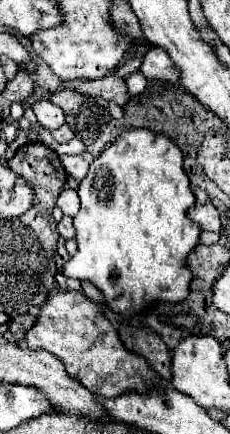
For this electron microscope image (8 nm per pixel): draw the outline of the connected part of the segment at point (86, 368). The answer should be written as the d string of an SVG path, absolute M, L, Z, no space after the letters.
M54 292L54 294L50 294L48 300L40 306L36 324L26 332L26 344L30 350L42 348L42 350L52 352L58 360L62 360L66 372L96 396L116 398L128 390L138 390L138 392L146 390L146 380L142 376L144 366L140 368L140 364L148 364L148 362L142 356L136 356L134 352L130 352L122 346L114 326L110 324L110 320L106 320L102 308L98 304L94 304L92 300L88 300L82 292Z

